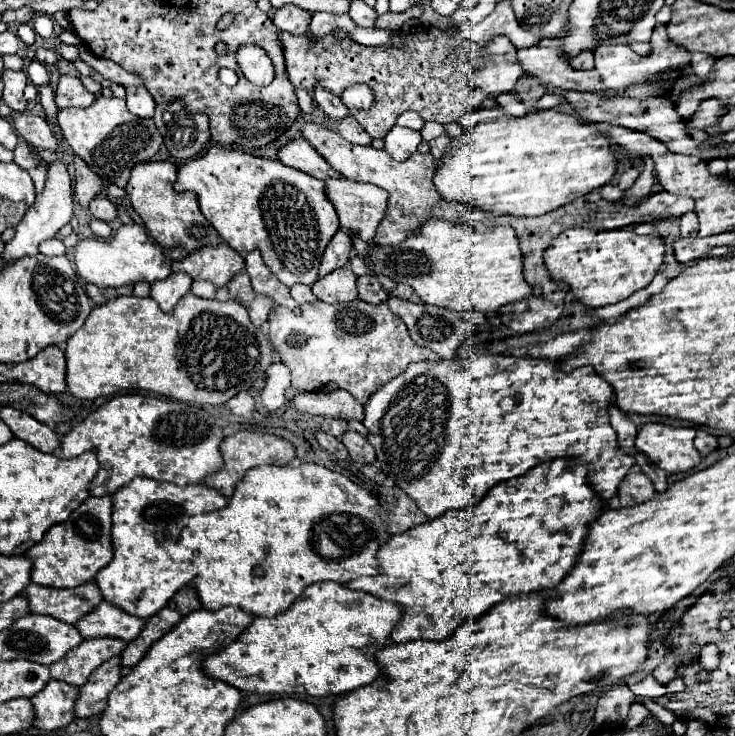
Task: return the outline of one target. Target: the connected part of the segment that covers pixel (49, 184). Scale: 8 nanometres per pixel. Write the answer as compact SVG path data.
M56 160L48 166L48 176L46 176L46 184L44 184L44 190L36 196L36 202L26 210L22 222L16 226L16 236L6 244L6 250L2 254L2 260L4 262L16 262L24 256L36 256L38 254L38 244L46 238L52 238L52 240L46 240L40 244L40 252L42 254L48 254L48 256L56 256L56 254L64 254L66 252L66 246L54 238L54 234L70 222L72 218L72 180L68 176L68 170L66 170L66 164L62 160Z

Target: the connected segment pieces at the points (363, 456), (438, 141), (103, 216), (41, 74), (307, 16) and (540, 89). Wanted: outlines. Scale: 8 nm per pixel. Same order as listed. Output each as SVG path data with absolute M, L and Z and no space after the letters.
M352 430L346 432L342 436L342 442L344 442L344 446L346 446L352 462L360 462L360 464L372 464L374 462L374 448L358 432L352 432Z
M440 136L440 138L434 138L430 142L430 154L440 162L446 154L448 154L448 148L450 148L450 142L452 138L450 136Z
M96 196L90 202L88 210L94 214L94 218L100 218L104 222L110 222L110 220L116 218L116 206L108 198L104 198L104 196Z
M32 60L30 66L28 66L28 76L30 76L30 82L40 88L40 86L46 86L50 82L48 78L48 72L46 72L46 66L40 64L38 60Z
M286 4L286 6L282 6L282 8L276 10L276 14L272 16L272 20L278 26L278 30L294 34L294 36L300 36L300 34L308 32L312 14L306 12L306 10L302 10L302 8L298 8L298 6Z
M522 74L518 78L518 82L516 82L516 86L514 86L512 92L518 94L518 98L522 102L526 102L526 100L538 100L538 98L542 98L546 94L546 88L544 88L544 84L540 84L530 74Z

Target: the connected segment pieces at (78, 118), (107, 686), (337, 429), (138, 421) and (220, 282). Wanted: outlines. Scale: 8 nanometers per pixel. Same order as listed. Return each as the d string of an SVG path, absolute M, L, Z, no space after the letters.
M98 98L88 108L64 108L58 112L58 126L74 154L104 182L112 182L120 188L128 184L130 170L140 162L148 162L162 146L162 134L154 120L134 118L134 114L126 110L122 98Z
M118 656L100 664L90 674L88 682L80 688L80 694L78 694L76 704L74 704L76 718L88 718L88 716L100 714L106 708L108 694L120 682L120 678L122 678L120 674L122 674L122 666L120 666Z
M324 418L320 430L326 432L326 434L330 434L330 436L340 438L340 436L348 430L348 422L344 422L344 420L340 420L340 418Z
M124 394L124 396L116 396L110 402L102 404L84 422L80 422L76 428L72 428L62 438L60 458L76 458L82 452L96 450L100 470L94 476L94 480L90 482L90 494L92 496L110 496L120 486L132 482L132 478L136 478L136 476L172 482L176 486L200 484L208 474L214 474L224 464L222 454L220 454L222 438L224 438L222 428L214 422L204 422L204 410L198 406L190 406L190 404L176 402L176 400L154 398L154 396L142 396L142 394Z
M226 244L218 246L206 246L206 250L196 250L194 254L188 254L190 262L186 260L174 260L172 270L174 272L190 272L194 280L210 280L216 286L224 286L230 282L230 278L244 270L244 258L232 250Z

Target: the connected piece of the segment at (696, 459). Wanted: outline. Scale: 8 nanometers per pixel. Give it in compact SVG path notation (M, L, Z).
M646 424L638 432L636 448L668 474L688 472L696 468L702 460L700 452L694 448L694 436L694 428Z

